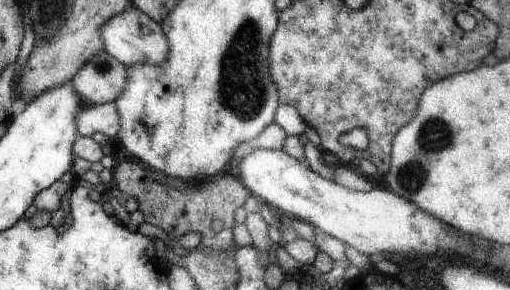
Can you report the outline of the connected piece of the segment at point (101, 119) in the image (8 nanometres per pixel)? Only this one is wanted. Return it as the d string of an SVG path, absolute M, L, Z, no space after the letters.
M113 102L104 104L84 103L74 116L76 132L79 136L90 137L94 133L116 136L118 114Z

